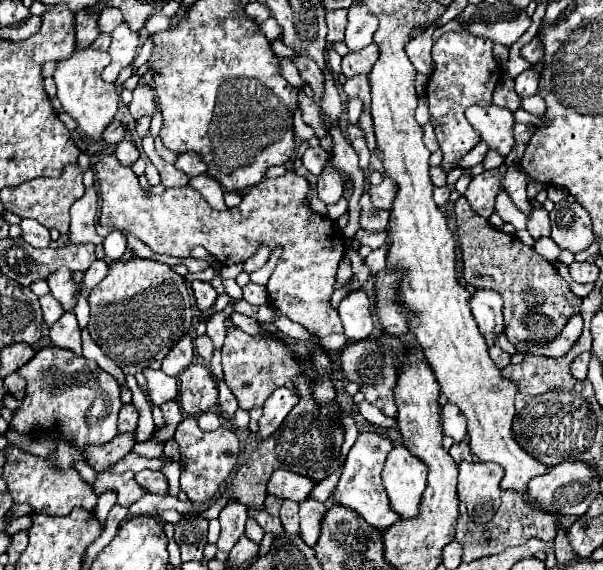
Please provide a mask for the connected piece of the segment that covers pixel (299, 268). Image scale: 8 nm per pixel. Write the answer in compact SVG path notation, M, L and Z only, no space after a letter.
M105 155L95 165L95 173L101 195L99 223L103 227L135 235L155 255L173 259L187 259L195 245L203 245L211 257L223 265L247 261L261 243L271 249L281 245L282 255L267 283L269 301L291 321L301 323L317 337L343 333L339 315L329 301L335 291L337 265L345 255L343 235L329 217L323 217L305 205L309 189L305 177L287 171L277 179L263 179L263 183L251 187L243 195L239 207L215 211L191 185L151 195L139 185L131 167L119 165L115 155Z

